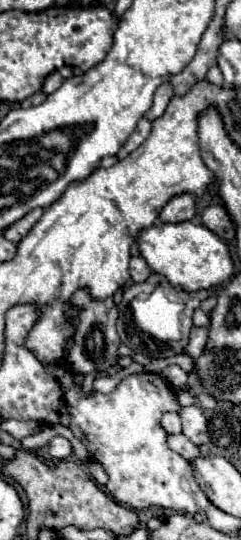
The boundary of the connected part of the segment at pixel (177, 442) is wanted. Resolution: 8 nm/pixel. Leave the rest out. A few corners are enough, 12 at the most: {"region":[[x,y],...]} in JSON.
{"region":[[167,435],[167,445],[187,461],[201,455],[185,435]]}

